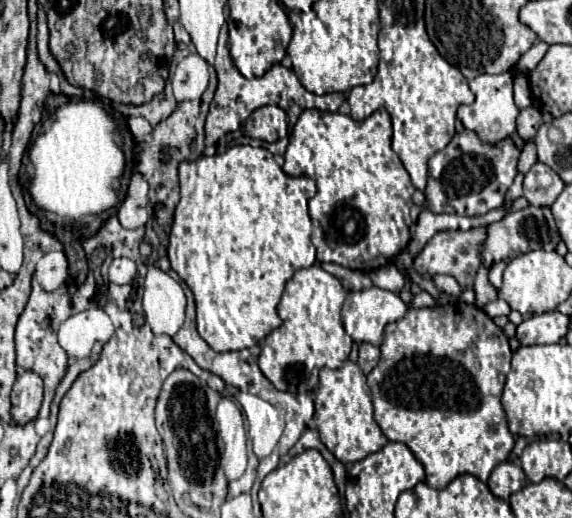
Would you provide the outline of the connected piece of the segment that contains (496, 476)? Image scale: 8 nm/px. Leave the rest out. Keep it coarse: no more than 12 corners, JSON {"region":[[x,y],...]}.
{"region":[[502,462],[488,478],[492,494],[508,500],[524,488],[524,470]]}

